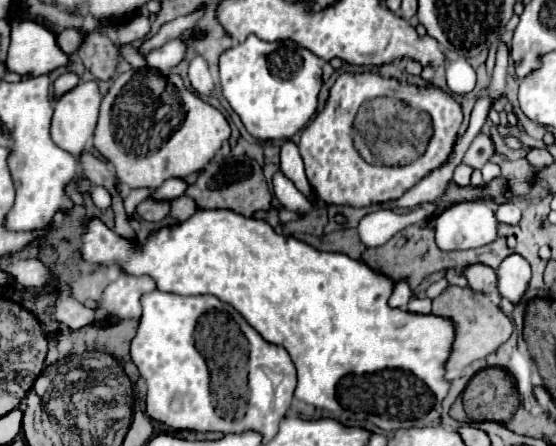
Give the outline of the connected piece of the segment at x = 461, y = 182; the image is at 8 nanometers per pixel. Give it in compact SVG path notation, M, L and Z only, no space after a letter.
M460 164L460 166L456 168L456 172L454 172L452 182L454 182L456 186L468 186L468 184L470 184L470 176L472 176L472 170L474 170L474 168L470 168L468 164Z

